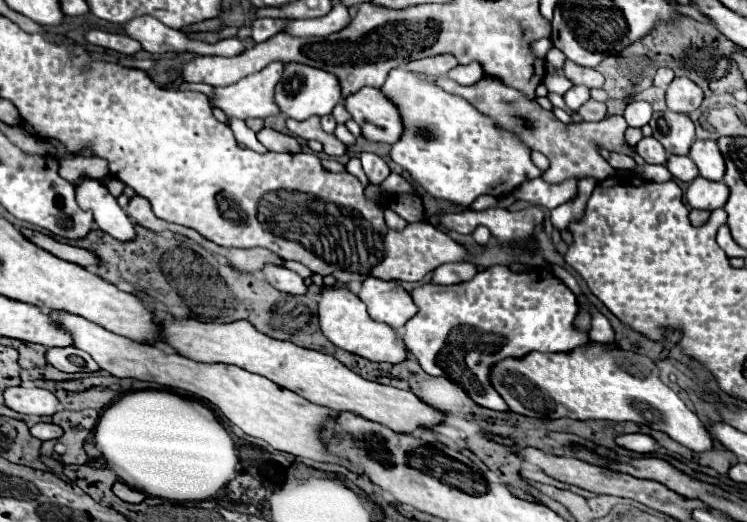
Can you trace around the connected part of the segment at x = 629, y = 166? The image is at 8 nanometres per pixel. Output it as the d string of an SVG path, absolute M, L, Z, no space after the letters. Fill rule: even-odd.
M612 153L610 159L608 159L608 163L610 163L616 171L634 171L634 167L636 167L636 163L634 163L632 157L620 155L620 153Z

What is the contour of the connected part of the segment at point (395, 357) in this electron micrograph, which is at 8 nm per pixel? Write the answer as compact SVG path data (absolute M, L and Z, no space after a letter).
M322 287L318 301L318 321L322 333L340 349L366 357L370 361L400 363L406 359L404 345L398 341L396 331L390 325L376 323L368 317L366 305L346 287Z

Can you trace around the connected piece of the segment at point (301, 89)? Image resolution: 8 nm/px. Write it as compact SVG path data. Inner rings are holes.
M286 63L284 73L276 85L274 99L286 117L302 121L312 115L322 117L322 115L332 113L334 105L338 105L342 101L342 89L340 89L336 75L332 75L328 71L322 71L322 69L310 67L310 65L300 65L300 63Z

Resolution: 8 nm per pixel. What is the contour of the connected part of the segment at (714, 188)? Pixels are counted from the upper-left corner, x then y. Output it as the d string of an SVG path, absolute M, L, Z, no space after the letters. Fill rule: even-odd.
M696 177L686 191L686 199L690 207L708 209L708 211L722 207L728 195L730 195L730 189L722 181L708 181L704 177Z

